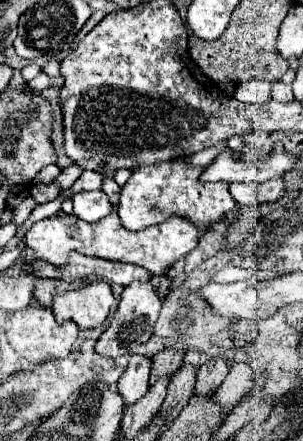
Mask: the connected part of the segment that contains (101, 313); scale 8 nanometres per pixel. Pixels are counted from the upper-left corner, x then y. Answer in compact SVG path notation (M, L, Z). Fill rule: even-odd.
M95 280L93 284L87 284L79 290L61 292L59 296L55 296L51 310L59 324L71 320L79 326L79 330L87 330L97 328L107 320L113 300L115 298L109 284Z

